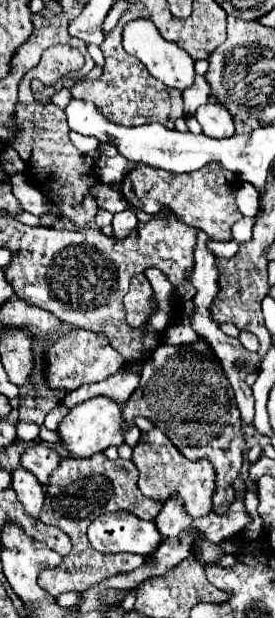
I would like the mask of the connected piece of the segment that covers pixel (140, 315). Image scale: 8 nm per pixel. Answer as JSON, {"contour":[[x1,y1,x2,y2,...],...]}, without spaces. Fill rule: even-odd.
{"contour":[[136,274,130,282,130,290,124,296,126,320,130,328,140,328,152,314,152,286,144,274]]}

